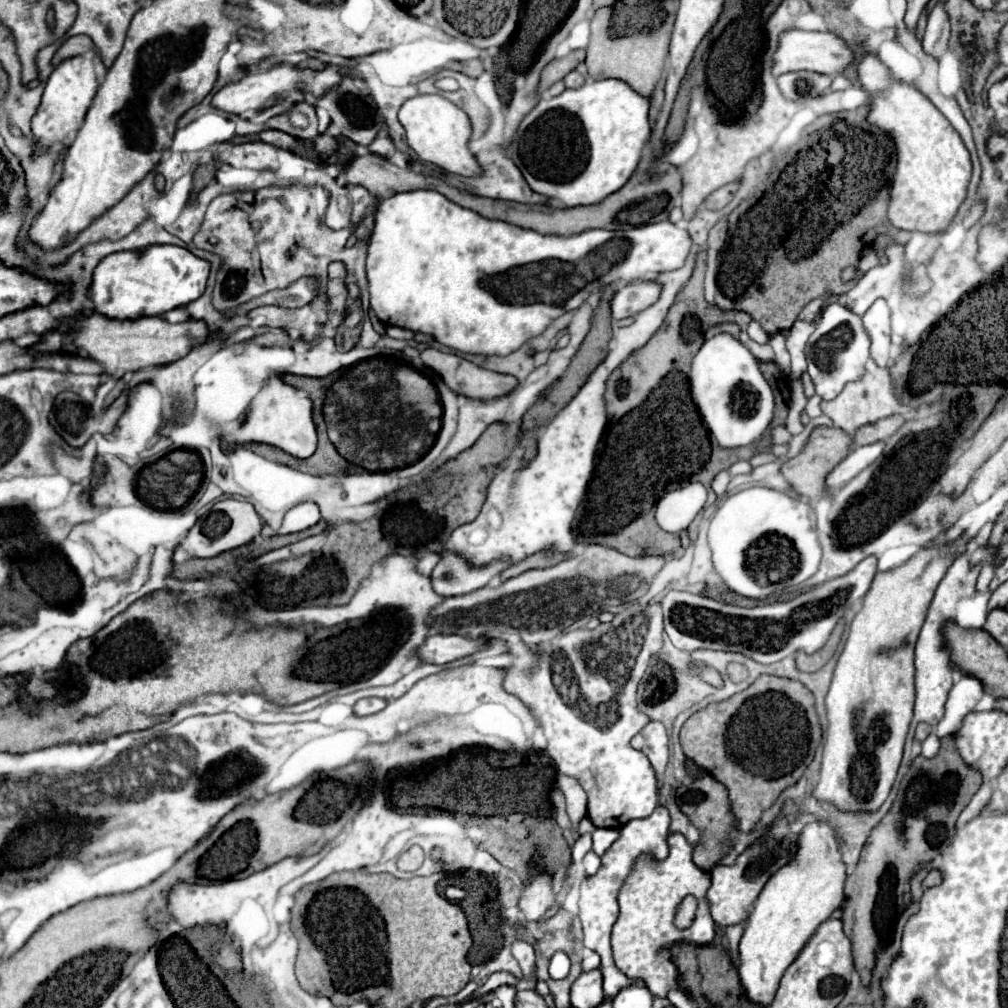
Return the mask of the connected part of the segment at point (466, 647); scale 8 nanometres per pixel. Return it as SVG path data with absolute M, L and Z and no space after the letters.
M428 635L426 641L414 651L414 657L422 663L446 665L454 659L472 655L484 647L484 639L462 639L458 635Z

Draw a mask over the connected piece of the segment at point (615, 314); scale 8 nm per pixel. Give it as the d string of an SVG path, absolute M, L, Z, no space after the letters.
M642 281L642 283L628 283L626 287L622 287L612 303L610 303L610 309L612 309L612 319L618 321L618 319L624 319L624 317L630 317L630 315L636 315L638 311L650 307L660 295L660 285L654 283L654 281Z

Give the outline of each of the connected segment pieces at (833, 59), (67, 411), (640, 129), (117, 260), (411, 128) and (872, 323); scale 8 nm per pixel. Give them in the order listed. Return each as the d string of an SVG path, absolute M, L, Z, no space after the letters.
M784 31L778 37L778 49L772 55L772 75L778 77L788 71L816 71L826 75L838 75L854 59L854 53L834 33L810 33L810 31Z
M62 391L54 399L48 421L70 447L80 449L92 435L112 433L124 409L126 409L126 391L100 413L94 413L94 409L72 391Z
M618 79L588 81L580 89L566 89L558 97L540 99L520 123L508 155L518 167L524 167L524 177L534 191L560 201L564 207L596 205L624 187L640 161L648 137L648 99Z
M152 245L144 253L112 253L96 265L88 297L94 303L94 311L108 319L126 321L162 315L164 311L184 307L198 299L198 295L204 293L208 271L210 263L176 245Z
M416 95L408 99L398 111L398 121L406 129L408 145L416 151L416 155L422 161L434 163L444 171L456 173L462 177L474 177L480 173L480 167L474 155L466 147L472 133L470 119L460 107L456 107L442 95Z
M878 299L862 317L864 327L872 339L872 359L886 367L890 359L890 307L884 299Z

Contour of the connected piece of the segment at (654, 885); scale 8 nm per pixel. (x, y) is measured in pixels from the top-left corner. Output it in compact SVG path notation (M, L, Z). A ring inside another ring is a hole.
M672 833L668 837L668 847L670 855L662 863L650 863L650 859L642 859L642 863L634 865L630 879L626 879L618 895L620 917L614 923L612 931L612 955L616 967L630 979L644 979L648 983L648 989L656 997L666 997L666 991L670 987L678 987L676 967L670 961L670 951L666 949L678 941L706 945L714 939L714 921L704 899L710 887L710 875L694 865L692 847L684 839L684 835ZM686 895L694 895L700 905L692 925L686 929L678 929L674 923L676 909Z

